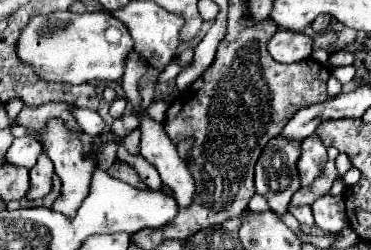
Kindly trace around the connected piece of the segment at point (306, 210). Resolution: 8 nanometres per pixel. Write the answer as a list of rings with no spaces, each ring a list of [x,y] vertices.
[[[289,206],[289,212],[293,212],[293,216],[299,220],[299,224],[305,226],[313,226],[313,212],[311,206]]]

